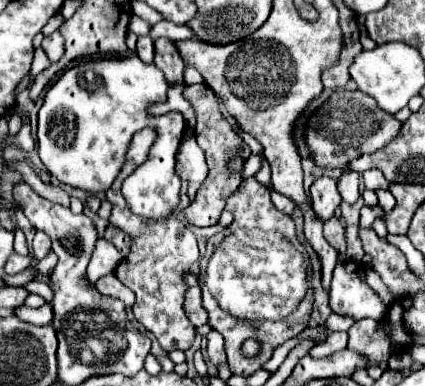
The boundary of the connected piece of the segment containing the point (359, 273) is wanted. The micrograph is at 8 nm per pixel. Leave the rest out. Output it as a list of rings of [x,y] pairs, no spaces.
[[[340,261],[336,265],[330,285],[330,307],[334,313],[350,315],[354,319],[370,317],[380,321],[388,313],[388,307],[368,287],[364,267],[354,261]]]

